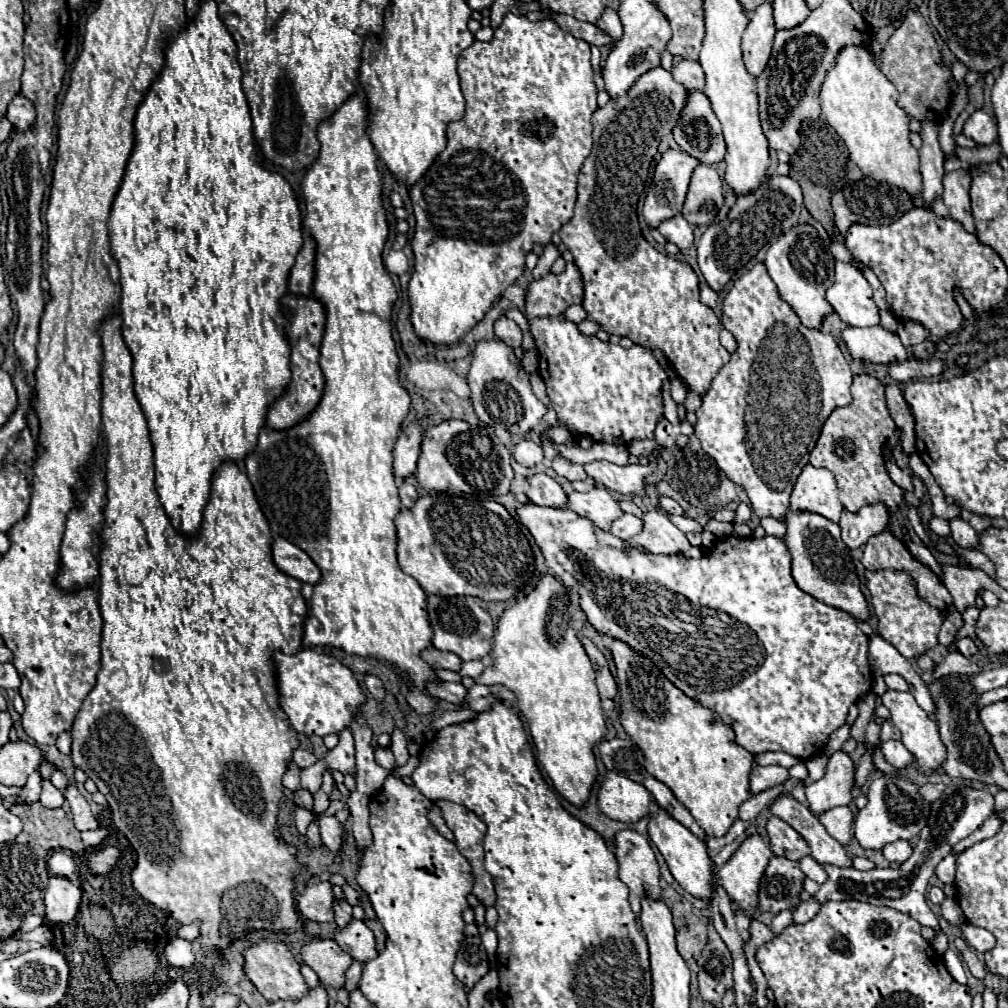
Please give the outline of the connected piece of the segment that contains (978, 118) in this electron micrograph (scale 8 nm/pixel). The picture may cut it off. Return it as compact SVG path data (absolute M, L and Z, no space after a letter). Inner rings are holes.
M976 110L962 128L962 134L966 138L972 138L976 144L992 144L998 140L996 134L996 122L984 112L984 110Z

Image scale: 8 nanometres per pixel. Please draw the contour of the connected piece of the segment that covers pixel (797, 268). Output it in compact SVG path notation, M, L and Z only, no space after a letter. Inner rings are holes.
M798 224L790 232L782 234L776 242L770 244L770 248L766 252L764 264L768 268L770 278L778 286L780 296L794 308L794 312L798 314L802 324L808 328L820 328L822 318L826 314L834 312L834 308L824 298L826 282L828 282L828 286L832 286L832 282L834 282L834 262L836 260L834 260L830 248L824 246L816 228L806 226L806 224Z

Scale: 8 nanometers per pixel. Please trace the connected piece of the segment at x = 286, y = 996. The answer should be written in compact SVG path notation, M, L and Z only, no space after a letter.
M262 940L258 944L254 944L252 948L246 950L244 954L244 968L248 978L252 980L252 984L258 988L258 992L268 1000L268 1002L276 1002L276 1000L300 1000L302 996L308 994L308 986L300 974L300 964L296 962L296 958L292 956L292 952L288 950L286 944L282 942L270 942L270 940Z

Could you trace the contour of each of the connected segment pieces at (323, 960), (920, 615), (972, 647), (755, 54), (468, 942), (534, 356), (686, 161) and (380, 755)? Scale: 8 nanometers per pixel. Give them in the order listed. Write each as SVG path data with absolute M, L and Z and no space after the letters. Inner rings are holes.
M312 940L302 946L302 960L318 974L320 984L342 988L344 972L352 964L352 956L346 954L334 940Z
M896 570L866 572L866 580L868 580L868 590L872 592L872 606L878 616L880 636L888 640L904 658L912 660L938 644L936 636L944 620L944 612L928 606L916 594L916 586L906 572L896 572Z
M965 637L957 640L955 645L956 645L957 651L962 652L962 655L966 656L966 658L978 652L978 647L975 645L974 641L969 637ZM968 650L970 650L970 654L968 654Z
M764 2L750 14L750 22L742 36L742 54L752 76L758 76L764 70L772 52L774 34L776 28L772 18L772 4Z
M466 936L454 962L454 976L466 988L472 988L486 972L488 972L488 958L480 936Z
M536 349L526 351L521 364L528 375L538 372L539 354Z
M666 150L658 160L644 202L644 218L648 226L656 228L664 218L680 214L688 182L700 162L682 150Z
M376 748L376 762L380 764L380 766L384 766L384 768L396 768L394 766L394 756L392 756L392 752L390 752L390 748Z

